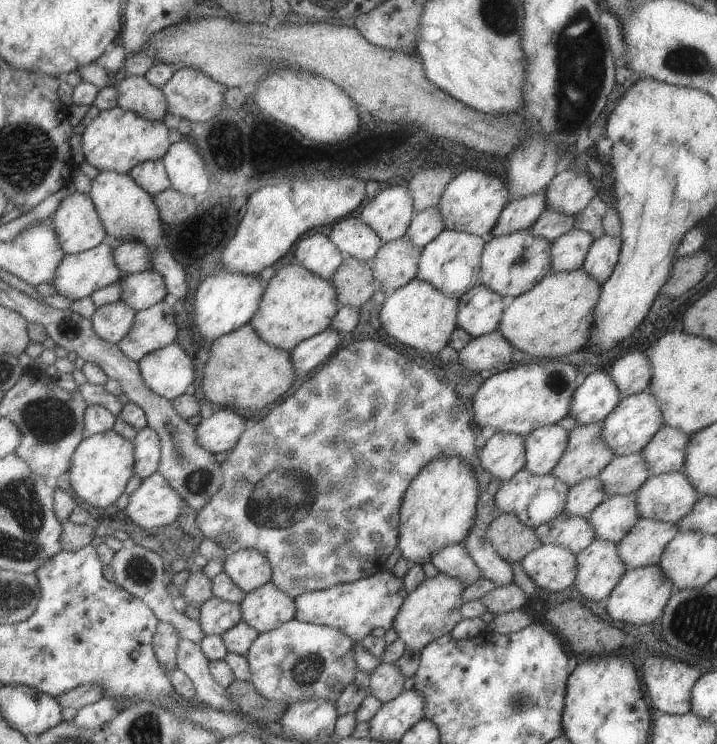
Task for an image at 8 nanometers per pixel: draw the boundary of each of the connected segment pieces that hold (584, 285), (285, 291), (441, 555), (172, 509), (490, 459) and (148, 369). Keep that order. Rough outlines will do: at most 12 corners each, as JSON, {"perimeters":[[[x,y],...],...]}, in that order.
{"perimeters":[[[550,272],[498,331],[537,358],[586,351],[601,286]],[[281,263],[249,323],[291,351],[330,328],[329,279]],[[459,544],[432,555],[440,573],[463,580],[476,572],[470,553]],[[160,473],[142,479],[123,511],[138,527],[172,524],[183,498]],[[498,433],[480,444],[480,464],[507,481],[526,464],[524,438]],[[177,341],[137,363],[145,385],[166,400],[194,382]]]}

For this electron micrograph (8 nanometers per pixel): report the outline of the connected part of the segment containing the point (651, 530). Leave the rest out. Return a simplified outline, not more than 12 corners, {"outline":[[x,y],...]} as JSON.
{"outline":[[640,518],[617,543],[628,569],[658,565],[676,524]]}

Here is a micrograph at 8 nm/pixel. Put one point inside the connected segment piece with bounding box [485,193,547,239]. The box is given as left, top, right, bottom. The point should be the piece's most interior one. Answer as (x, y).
(518, 215)

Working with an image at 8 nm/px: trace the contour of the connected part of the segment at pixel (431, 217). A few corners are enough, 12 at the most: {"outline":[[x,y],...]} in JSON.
{"outline":[[437,207],[416,212],[405,236],[423,249],[443,230]]}

